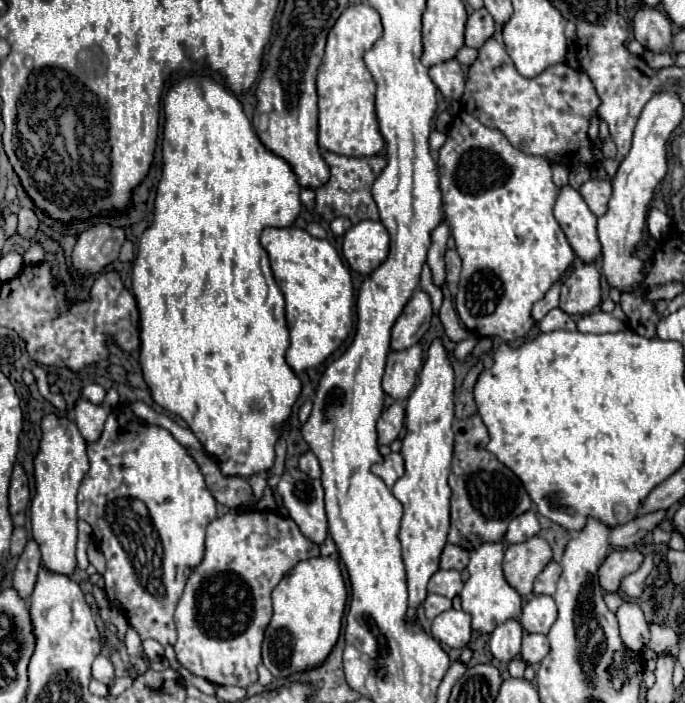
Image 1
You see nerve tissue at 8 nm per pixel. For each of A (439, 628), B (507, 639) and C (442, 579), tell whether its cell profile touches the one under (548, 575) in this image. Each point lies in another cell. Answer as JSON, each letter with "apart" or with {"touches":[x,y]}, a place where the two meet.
{"A":"apart","B":"apart","C":"apart"}

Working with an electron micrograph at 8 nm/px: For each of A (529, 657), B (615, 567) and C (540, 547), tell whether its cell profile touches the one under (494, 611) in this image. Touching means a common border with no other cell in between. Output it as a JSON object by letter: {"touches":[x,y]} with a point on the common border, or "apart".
{"A":"apart","B":"apart","C":{"touches":[505,578]}}

